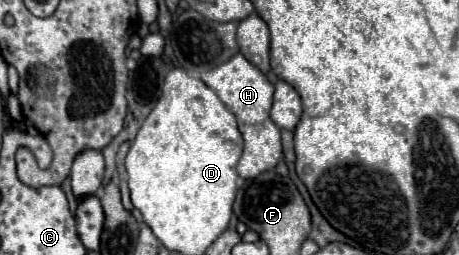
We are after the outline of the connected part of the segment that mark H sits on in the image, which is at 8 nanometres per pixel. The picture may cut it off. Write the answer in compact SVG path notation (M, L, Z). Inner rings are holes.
M237 53L233 59L205 73L201 81L213 89L225 107L229 107L229 111L233 111L237 117L237 125L243 135L243 153L237 163L237 175L243 179L254 179L261 171L273 169L281 159L281 137L279 127L269 117L273 105L273 85L267 81L267 77L241 53Z

